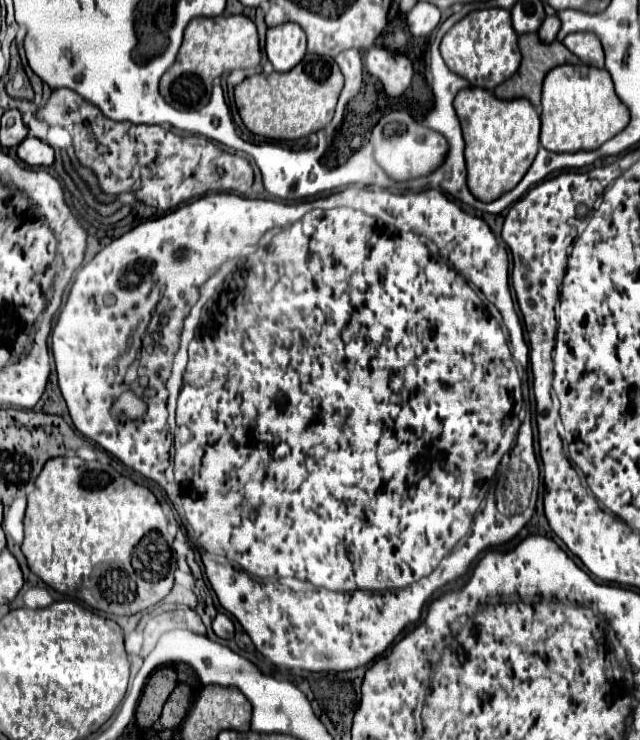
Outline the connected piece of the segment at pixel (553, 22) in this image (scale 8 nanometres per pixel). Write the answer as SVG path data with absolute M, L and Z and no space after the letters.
M557 15L547 17L547 19L543 21L541 29L539 29L539 37L541 37L541 41L543 41L543 43L551 43L551 41L555 41L559 29L561 29L561 21L559 21L559 17L557 17Z

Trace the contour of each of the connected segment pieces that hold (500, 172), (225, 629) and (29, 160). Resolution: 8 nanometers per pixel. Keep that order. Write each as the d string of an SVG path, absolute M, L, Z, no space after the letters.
M467 87L455 97L455 111L465 137L467 185L479 201L495 201L511 191L531 167L539 149L539 113L527 99L497 99L491 91Z
M219 613L219 615L213 619L213 631L215 631L215 635L221 637L221 639L233 639L233 621L231 621L227 615Z
M27 137L21 141L21 145L17 147L17 157L31 167L49 167L55 159L53 149L35 137Z

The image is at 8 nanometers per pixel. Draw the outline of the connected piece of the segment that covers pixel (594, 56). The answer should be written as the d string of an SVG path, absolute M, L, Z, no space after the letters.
M569 33L563 39L563 45L575 53L585 65L593 65L593 67L603 67L603 47L597 35L593 33Z

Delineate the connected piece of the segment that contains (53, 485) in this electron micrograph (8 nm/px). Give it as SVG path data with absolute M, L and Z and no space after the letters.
M55 457L55 459L47 461L41 475L37 477L35 491L29 493L29 497L27 497L25 539L23 539L21 551L23 551L25 559L27 559L29 569L35 575L39 575L55 591L61 591L61 593L73 595L77 599L83 599L89 607L93 607L97 611L103 611L103 613L109 613L109 615L127 615L129 617L129 615L135 615L135 613L139 613L143 609L149 609L149 607L157 605L159 601L163 601L169 595L171 587L173 587L173 571L171 571L173 551L171 551L171 545L173 545L173 537L167 531L167 517L165 517L157 497L147 487L137 485L129 477L117 473L111 465L101 465L99 461L83 461L79 457Z

